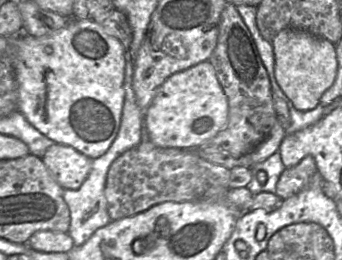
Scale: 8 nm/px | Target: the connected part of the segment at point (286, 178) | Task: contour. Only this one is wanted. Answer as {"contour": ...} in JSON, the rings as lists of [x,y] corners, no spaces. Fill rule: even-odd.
{"contour":[[[304,157],[297,165],[281,173],[274,194],[284,200],[299,193],[308,186],[316,171],[314,158]]]}

